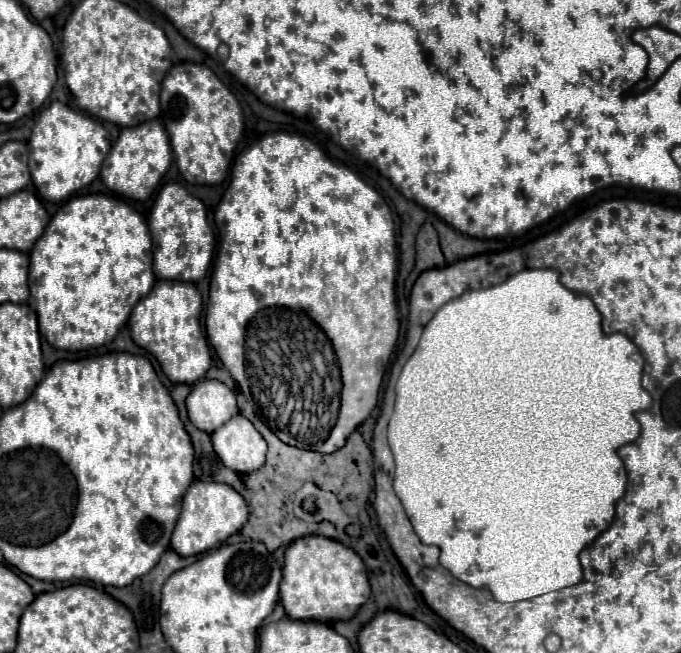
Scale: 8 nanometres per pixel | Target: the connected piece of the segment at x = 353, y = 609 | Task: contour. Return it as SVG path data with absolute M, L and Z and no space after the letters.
M304 536L294 540L286 548L282 573L280 600L286 614L294 620L350 620L370 596L368 574L362 558L352 548L332 538Z

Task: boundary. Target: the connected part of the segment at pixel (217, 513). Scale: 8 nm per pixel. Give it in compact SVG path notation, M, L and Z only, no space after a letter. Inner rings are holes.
M196 480L184 494L180 520L176 522L176 528L172 532L170 546L180 556L194 556L206 552L222 544L234 532L240 532L246 520L248 520L248 504L230 484Z

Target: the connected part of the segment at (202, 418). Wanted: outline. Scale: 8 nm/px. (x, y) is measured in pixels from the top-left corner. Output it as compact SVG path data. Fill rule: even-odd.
M208 378L192 384L186 406L190 422L208 434L238 414L234 392L226 384Z

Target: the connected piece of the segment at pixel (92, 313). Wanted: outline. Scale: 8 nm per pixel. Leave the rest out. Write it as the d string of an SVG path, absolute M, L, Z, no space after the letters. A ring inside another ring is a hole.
M86 194L66 200L30 252L28 284L30 304L38 314L40 334L44 334L54 348L78 352L112 342L126 324L134 304L146 296L154 284L152 238L147 221L120 198Z

